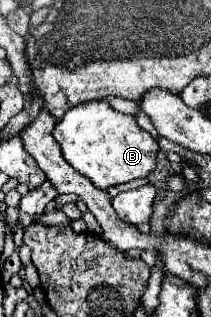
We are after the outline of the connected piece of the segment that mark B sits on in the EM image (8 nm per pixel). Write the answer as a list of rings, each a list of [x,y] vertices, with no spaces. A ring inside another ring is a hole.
[[[102,100],[70,108],[64,118],[58,120],[52,136],[60,144],[66,162],[82,176],[90,178],[100,190],[146,178],[156,168],[158,140],[138,128],[134,116],[116,112]]]

